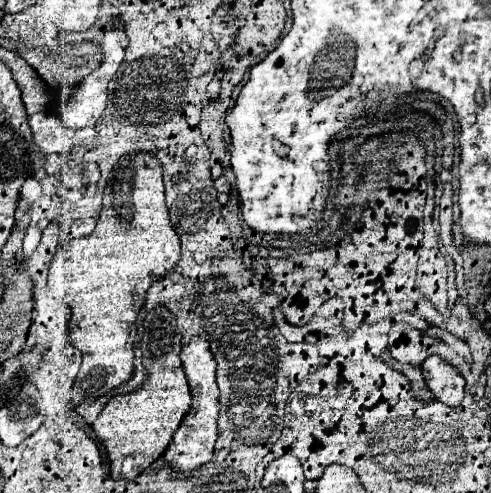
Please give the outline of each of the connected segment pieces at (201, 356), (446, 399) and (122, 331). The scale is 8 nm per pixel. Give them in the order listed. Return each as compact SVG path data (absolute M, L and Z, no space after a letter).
M192 338L192 342L182 350L180 354L190 390L192 390L192 406L182 418L170 446L164 452L164 460L172 464L172 476L184 476L194 470L198 470L202 464L212 460L214 442L218 438L216 432L216 418L218 418L218 386L216 386L216 360L210 352L210 346L206 340Z
M432 354L424 360L422 372L436 400L440 400L446 406L458 406L462 402L466 382L458 368L442 360L438 354Z
M130 152L124 154L104 188L104 206L100 210L96 228L92 234L70 240L64 256L68 264L68 306L72 312L70 336L72 344L82 352L82 366L72 388L72 402L92 402L104 396L108 390L124 384L134 372L134 350L132 342L136 336L136 316L142 308L148 286L162 278L166 272L172 272L180 258L180 240L170 224L170 214L164 202L164 184L162 184L162 166L150 152Z

